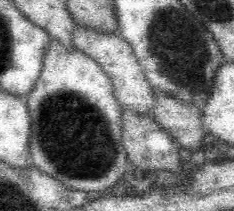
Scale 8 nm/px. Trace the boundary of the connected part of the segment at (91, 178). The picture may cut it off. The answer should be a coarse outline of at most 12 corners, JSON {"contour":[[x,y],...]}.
{"contour":[[50,37],[27,150],[70,188],[132,171],[102,67]]}

